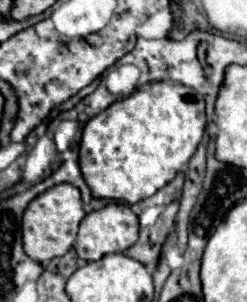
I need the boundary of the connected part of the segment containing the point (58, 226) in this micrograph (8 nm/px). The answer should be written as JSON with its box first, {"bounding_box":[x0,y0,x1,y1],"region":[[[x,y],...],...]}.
{"bounding_box":[22,184,86,262],"region":[[[58,184],[46,192],[42,192],[38,198],[34,198],[22,220],[22,240],[24,240],[24,252],[36,260],[36,262],[48,262],[52,258],[64,256],[78,234],[78,224],[86,216],[84,204],[80,198],[80,190],[72,184]]]}

